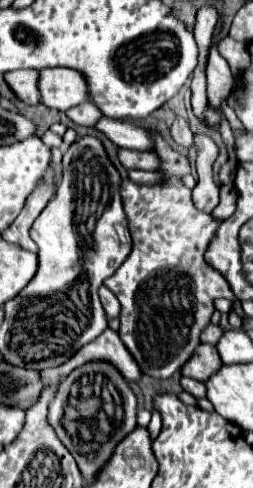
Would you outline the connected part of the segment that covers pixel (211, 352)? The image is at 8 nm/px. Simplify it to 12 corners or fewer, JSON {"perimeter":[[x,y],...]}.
{"perimeter":[[199,345],[183,365],[185,377],[207,381],[221,367],[217,349]]}

